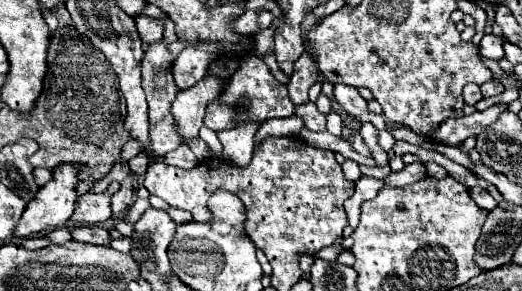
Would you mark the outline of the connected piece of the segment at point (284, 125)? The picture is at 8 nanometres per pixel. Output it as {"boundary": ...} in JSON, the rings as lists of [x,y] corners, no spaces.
{"boundary":[[[297,117],[267,119],[267,121],[263,121],[259,125],[259,129],[255,133],[255,143],[265,141],[267,137],[291,137],[291,135],[297,135],[301,127],[303,127],[303,123]]]}

